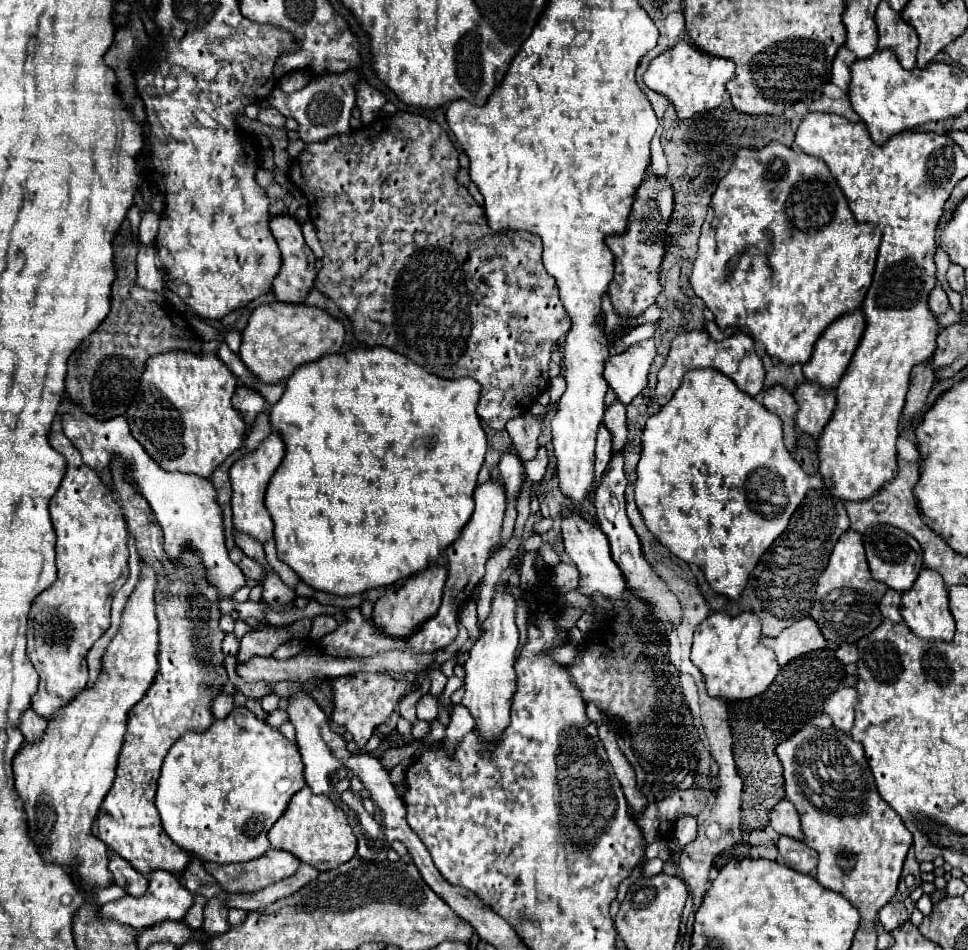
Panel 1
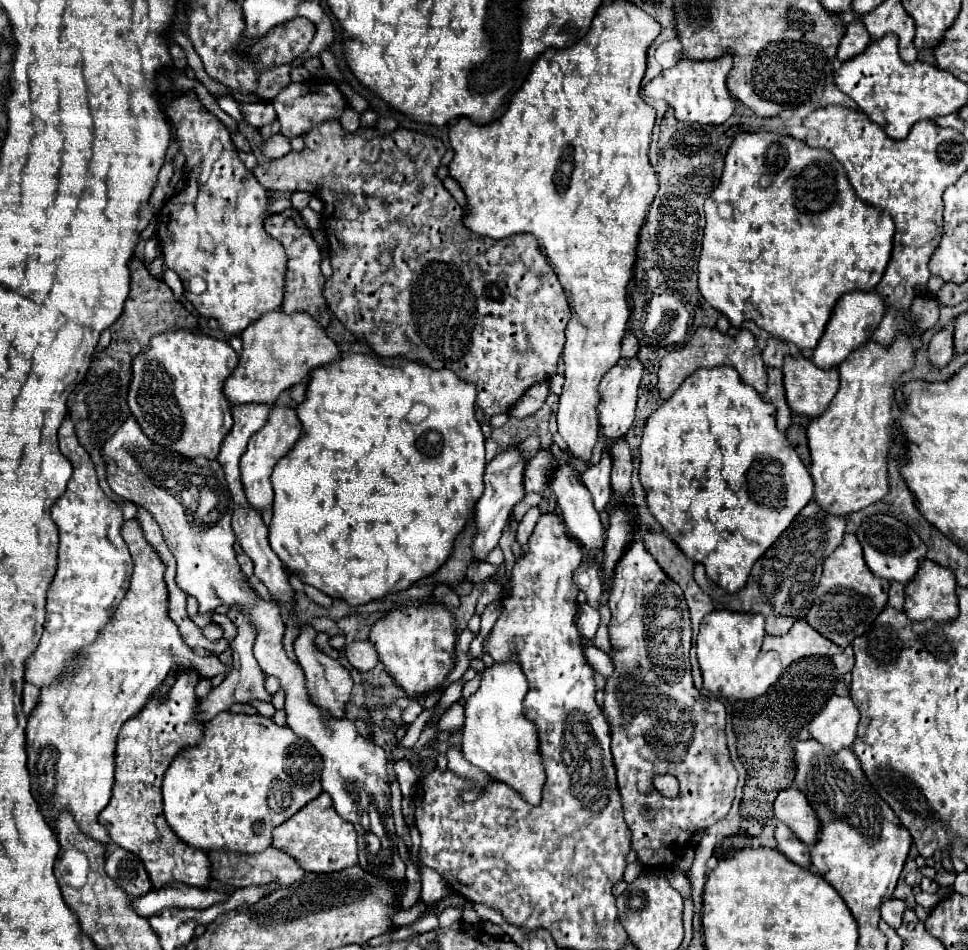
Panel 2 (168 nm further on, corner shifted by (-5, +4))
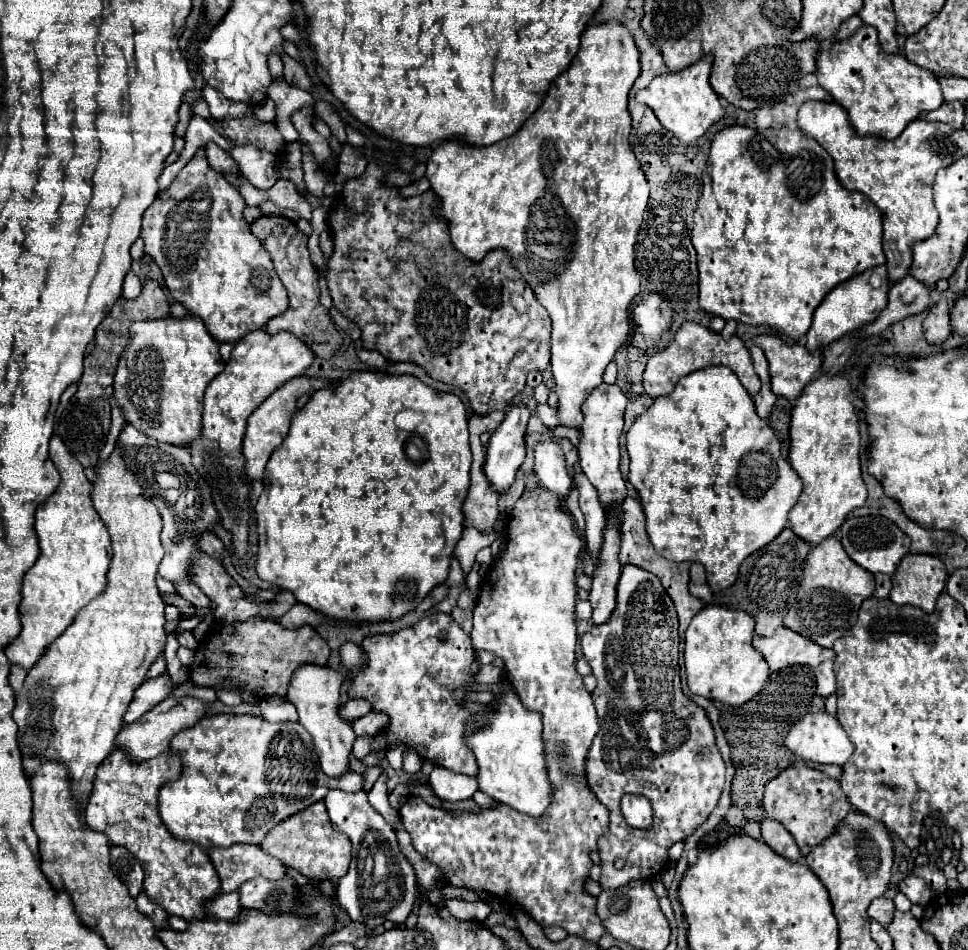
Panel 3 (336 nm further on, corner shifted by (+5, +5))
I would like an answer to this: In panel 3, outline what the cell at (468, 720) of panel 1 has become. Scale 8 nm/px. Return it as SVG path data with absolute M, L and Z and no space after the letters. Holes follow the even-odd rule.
M443 766L433 768L433 772L429 776L429 784L441 800L449 800L449 802L471 798L477 792L477 778L475 776L457 774L457 772L451 772Z

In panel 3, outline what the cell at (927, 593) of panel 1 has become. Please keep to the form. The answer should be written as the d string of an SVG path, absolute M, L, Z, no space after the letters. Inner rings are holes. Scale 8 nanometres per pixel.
M929 554L905 556L895 574L891 588L891 602L897 606L917 606L923 612L933 612L937 598L945 590L947 570L941 560Z

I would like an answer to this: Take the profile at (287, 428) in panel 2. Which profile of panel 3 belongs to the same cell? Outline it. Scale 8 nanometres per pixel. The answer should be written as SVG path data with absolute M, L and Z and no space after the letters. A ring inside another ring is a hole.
M299 376L289 380L285 386L281 386L279 390L275 390L247 420L247 432L245 432L245 440L243 440L243 458L245 458L245 474L251 480L263 480L263 472L265 472L265 464L271 456L271 452L281 446L283 438L289 432L289 424L291 424L291 414L297 410L297 398L303 392L313 392L317 388L323 386L331 386L333 382L327 382L323 378L309 378L309 376ZM287 396L293 396L293 402L289 402Z

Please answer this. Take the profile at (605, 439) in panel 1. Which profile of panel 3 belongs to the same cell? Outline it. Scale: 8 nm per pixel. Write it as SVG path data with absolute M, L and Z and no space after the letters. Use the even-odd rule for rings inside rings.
M575 474L573 476L577 490L579 490L579 506L581 512L585 514L585 528L587 528L587 550L593 556L593 562L597 562L597 552L601 548L601 540L603 540L603 528L605 528L605 512L601 508L599 502L599 494L597 488L589 482L589 478L585 474Z

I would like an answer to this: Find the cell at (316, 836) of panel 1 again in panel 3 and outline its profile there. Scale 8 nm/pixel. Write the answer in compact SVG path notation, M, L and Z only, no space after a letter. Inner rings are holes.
M323 802L311 804L309 808L305 808L305 812L297 812L285 818L281 824L273 826L263 838L261 848L281 860L285 866L295 868L303 876L315 880L339 880L341 876L345 876L351 862L351 840L331 826Z

